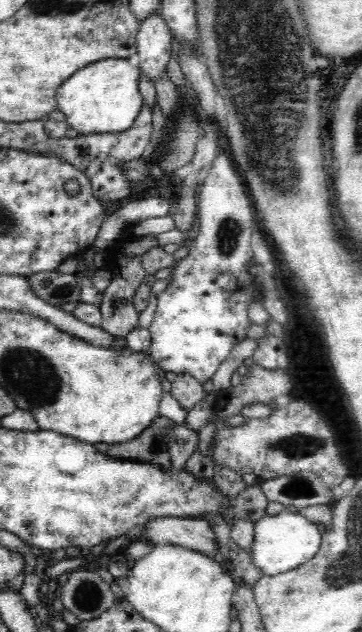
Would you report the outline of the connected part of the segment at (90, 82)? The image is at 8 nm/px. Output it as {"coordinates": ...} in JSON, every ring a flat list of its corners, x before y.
{"coordinates":[[107,58,84,66,57,88,57,109,66,117,66,124,80,135,128,130,144,104,138,84,140,73,128,59,121,58]]}

